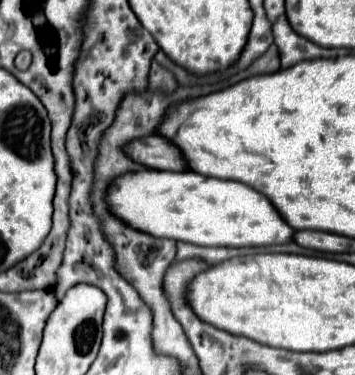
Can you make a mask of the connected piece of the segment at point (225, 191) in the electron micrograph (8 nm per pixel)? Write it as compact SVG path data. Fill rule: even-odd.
M196 171L126 173L112 183L106 199L110 201L110 211L118 215L124 223L130 223L138 231L174 241L186 241L204 247L268 247L290 243L294 239L294 229L282 219L282 215L278 215L278 211L274 211L272 203L260 191L240 181L220 181L216 177L206 177Z

